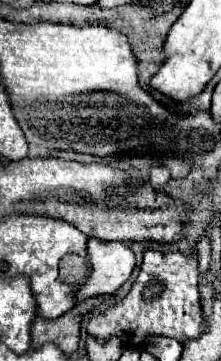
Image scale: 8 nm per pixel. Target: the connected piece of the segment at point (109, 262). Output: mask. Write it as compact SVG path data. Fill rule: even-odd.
M89 238L87 252L91 260L91 276L77 292L77 300L99 294L115 294L129 280L135 268L135 254L125 242Z

